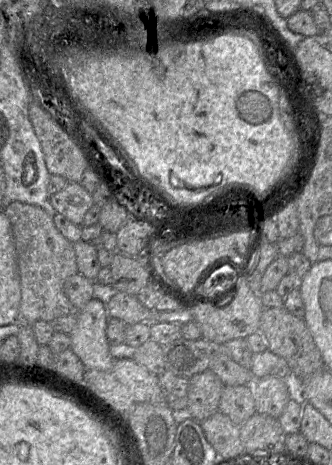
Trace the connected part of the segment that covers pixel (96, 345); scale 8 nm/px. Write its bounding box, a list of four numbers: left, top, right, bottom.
[69,298,114,371]

